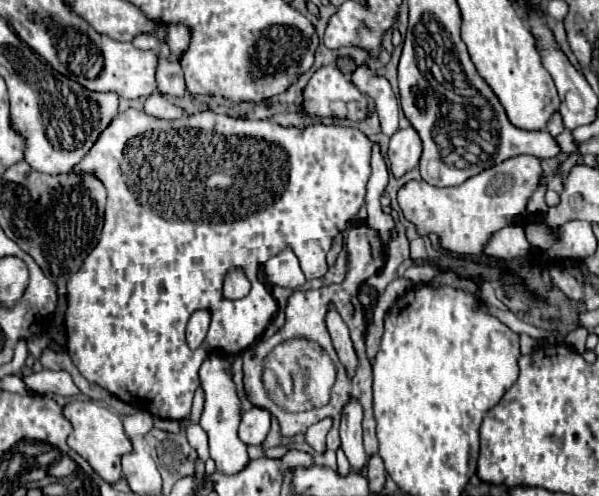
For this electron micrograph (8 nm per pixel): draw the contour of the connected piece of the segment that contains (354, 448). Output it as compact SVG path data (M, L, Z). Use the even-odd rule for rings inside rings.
M351 397L341 411L341 447L351 463L351 469L357 473L361 471L367 459L363 449L361 423L363 423L363 407L355 397Z

